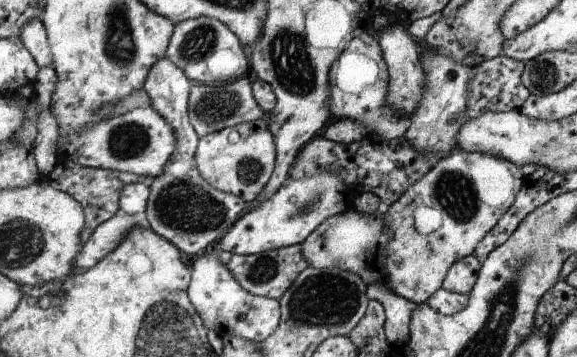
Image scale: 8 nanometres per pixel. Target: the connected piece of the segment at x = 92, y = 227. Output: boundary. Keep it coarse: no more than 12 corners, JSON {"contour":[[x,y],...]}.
{"contour":[[61,158],[47,178],[86,211],[83,245],[121,210],[119,170]]}

